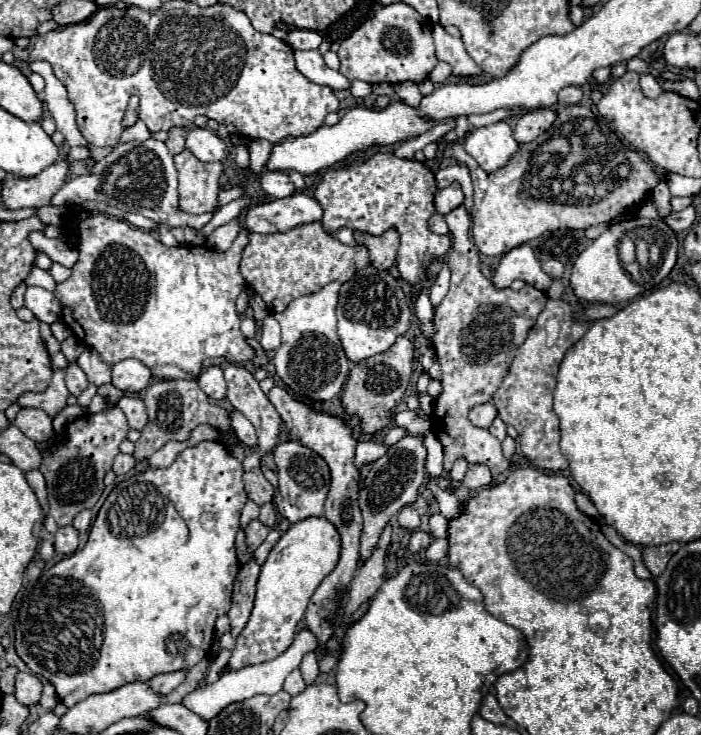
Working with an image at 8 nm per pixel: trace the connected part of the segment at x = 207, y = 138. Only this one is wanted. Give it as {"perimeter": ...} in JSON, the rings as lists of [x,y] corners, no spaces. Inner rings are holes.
{"perimeter":[[[193,128],[185,138],[187,150],[191,150],[203,162],[223,160],[227,156],[225,142],[207,128]]]}

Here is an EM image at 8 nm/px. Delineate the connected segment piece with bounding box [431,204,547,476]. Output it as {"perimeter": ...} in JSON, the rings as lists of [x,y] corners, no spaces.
{"perimeter":[[[457,206],[445,214],[453,236],[453,248],[447,254],[451,270],[451,288],[435,308],[437,334],[433,350],[443,370],[443,392],[433,406],[433,426],[445,450],[445,470],[451,470],[457,458],[467,458],[469,464],[485,464],[493,476],[507,472],[513,462],[501,454],[501,442],[489,430],[477,428],[467,420],[473,406],[491,402],[503,376],[507,374],[515,350],[523,344],[529,330],[535,326],[539,312],[545,308],[547,294],[525,284],[521,290],[497,288],[479,270],[479,254],[469,240],[471,216],[465,206]]]}

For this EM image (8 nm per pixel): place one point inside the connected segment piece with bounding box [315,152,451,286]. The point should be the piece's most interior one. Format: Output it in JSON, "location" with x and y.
{"location":[381,192]}

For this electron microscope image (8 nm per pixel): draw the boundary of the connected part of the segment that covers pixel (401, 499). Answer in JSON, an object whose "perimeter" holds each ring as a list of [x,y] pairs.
{"perimeter":[[[407,434],[397,444],[389,446],[387,452],[369,466],[369,474],[363,476],[363,484],[359,490],[359,508],[363,516],[359,556],[363,562],[371,558],[377,540],[385,524],[391,520],[391,516],[397,514],[403,506],[413,504],[417,500],[419,486],[425,480],[425,460],[427,460],[427,448],[423,444],[423,436]]]}

